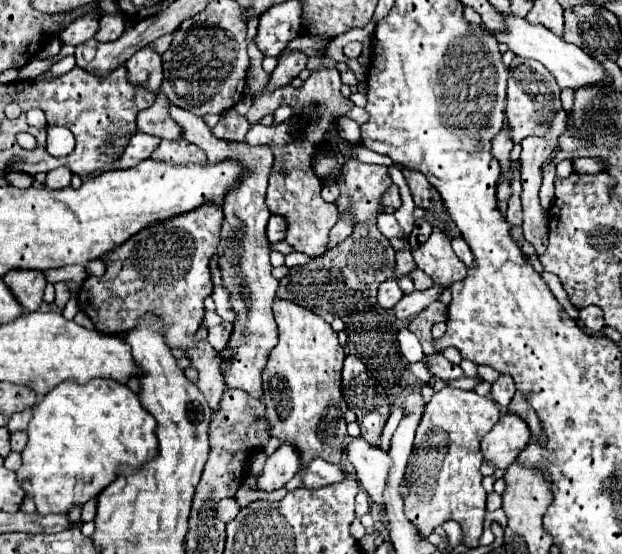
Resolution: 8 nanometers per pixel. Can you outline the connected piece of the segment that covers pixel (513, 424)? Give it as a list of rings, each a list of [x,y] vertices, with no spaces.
[[[506,413],[498,419],[488,435],[482,439],[484,461],[498,469],[506,469],[518,457],[518,453],[528,445],[530,429],[526,421],[514,413]]]

